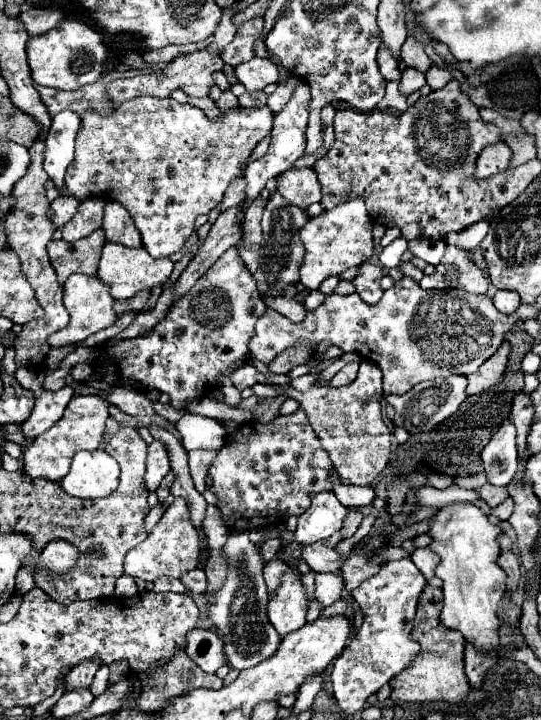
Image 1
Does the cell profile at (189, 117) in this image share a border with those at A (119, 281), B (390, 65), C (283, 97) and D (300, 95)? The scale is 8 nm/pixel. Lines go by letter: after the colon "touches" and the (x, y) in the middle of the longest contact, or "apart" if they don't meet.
A: touches (152, 256)
B: apart
C: touches (269, 109)
D: touches (272, 123)

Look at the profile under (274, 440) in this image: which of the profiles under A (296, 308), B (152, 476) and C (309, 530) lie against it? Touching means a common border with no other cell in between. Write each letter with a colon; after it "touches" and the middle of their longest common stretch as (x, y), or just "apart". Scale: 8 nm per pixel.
A: apart
B: apart
C: touches (311, 500)

